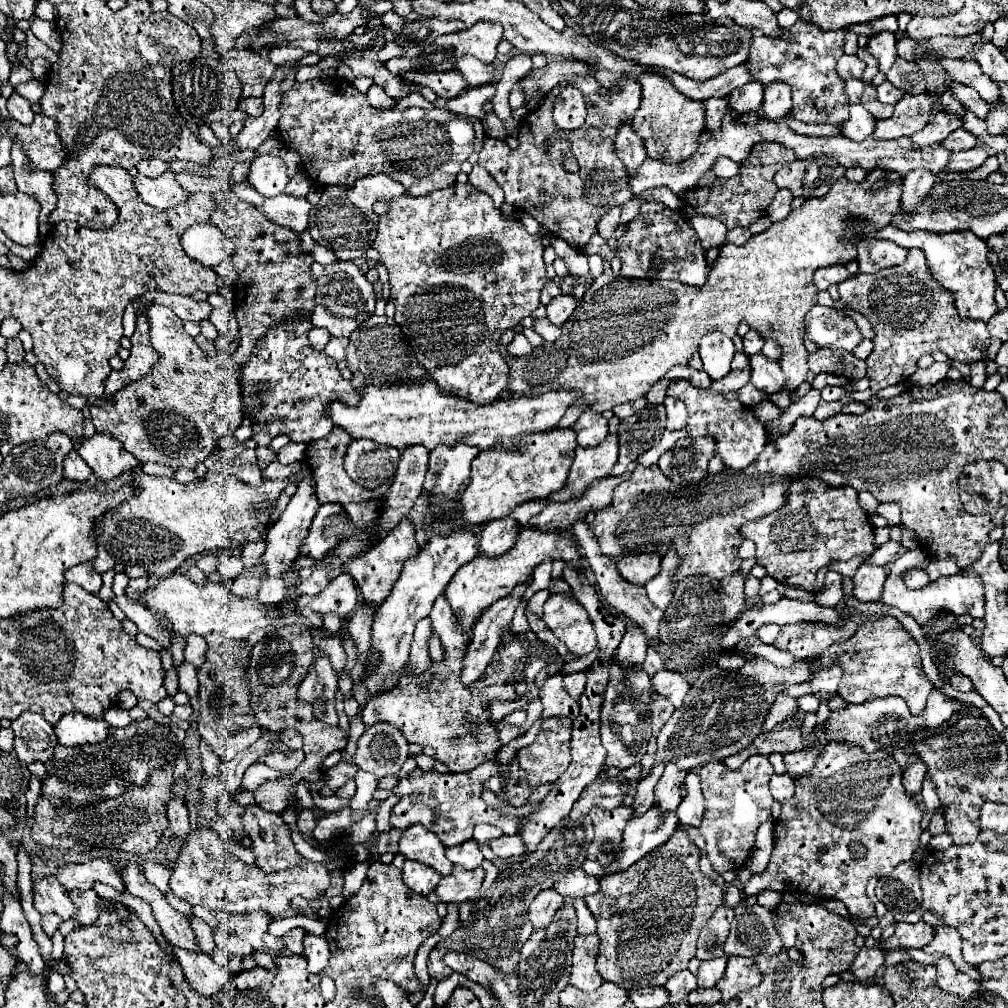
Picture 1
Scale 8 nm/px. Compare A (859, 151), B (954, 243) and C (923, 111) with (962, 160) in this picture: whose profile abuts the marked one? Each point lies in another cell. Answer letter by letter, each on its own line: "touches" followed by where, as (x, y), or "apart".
A: touches (947, 162)
B: apart
C: apart

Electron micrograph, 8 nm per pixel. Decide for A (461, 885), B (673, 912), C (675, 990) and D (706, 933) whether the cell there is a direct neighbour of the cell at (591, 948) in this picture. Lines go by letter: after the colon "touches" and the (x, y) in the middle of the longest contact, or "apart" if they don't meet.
A: apart
B: touches (597, 958)
C: apart
D: apart

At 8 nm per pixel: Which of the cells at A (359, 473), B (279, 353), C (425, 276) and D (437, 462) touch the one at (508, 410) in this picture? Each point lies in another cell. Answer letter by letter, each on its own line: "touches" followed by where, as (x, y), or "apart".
A: touches (392, 446)
B: touches (341, 403)
C: touches (460, 395)
D: touches (456, 443)

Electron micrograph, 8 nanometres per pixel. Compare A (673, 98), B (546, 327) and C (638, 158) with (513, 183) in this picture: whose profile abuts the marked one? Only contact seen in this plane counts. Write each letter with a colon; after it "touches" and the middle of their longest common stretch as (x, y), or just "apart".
A: touches (640, 98)
B: apart
C: touches (615, 150)

